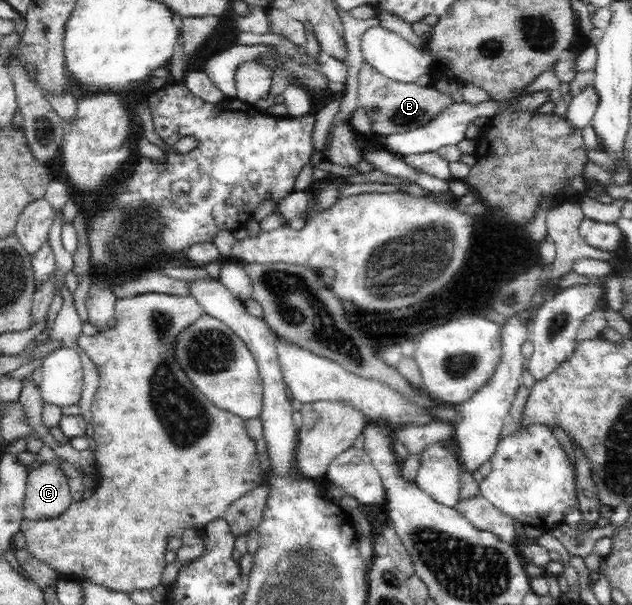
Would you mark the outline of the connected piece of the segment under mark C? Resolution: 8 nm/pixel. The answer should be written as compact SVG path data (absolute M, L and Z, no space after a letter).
M58 459L34 467L28 474L26 487L23 517L28 520L58 517L73 502L68 478Z

